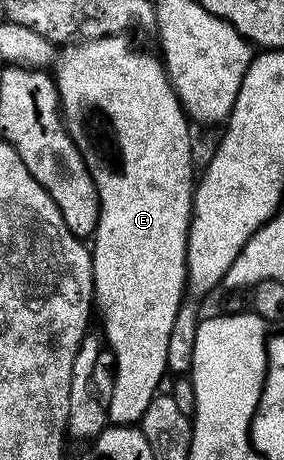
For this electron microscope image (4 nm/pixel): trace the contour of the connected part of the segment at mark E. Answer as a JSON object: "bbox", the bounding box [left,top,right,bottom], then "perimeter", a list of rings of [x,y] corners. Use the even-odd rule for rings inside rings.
{"bbox":[54,35,194,425],"perimeter":[[[107,35],[101,39],[85,39],[79,43],[65,46],[59,52],[54,63],[54,82],[56,93],[60,97],[62,118],[67,126],[69,135],[80,137],[84,131],[84,122],[91,115],[101,115],[106,122],[112,126],[112,135],[116,138],[116,147],[120,150],[120,164],[112,168],[110,164],[104,163],[100,155],[87,156],[86,162],[89,171],[92,172],[92,180],[96,183],[96,191],[100,195],[100,220],[96,226],[94,242],[91,244],[92,253],[92,276],[94,277],[94,307],[98,312],[98,319],[104,322],[102,339],[110,350],[116,354],[116,380],[112,383],[112,396],[107,396],[106,406],[108,418],[116,425],[136,425],[146,413],[150,401],[156,398],[161,390],[160,382],[168,371],[166,361],[166,345],[170,345],[170,329],[174,329],[174,317],[185,302],[186,284],[188,282],[188,227],[192,224],[192,193],[194,190],[194,171],[192,175],[192,135],[188,132],[190,120],[184,114],[180,106],[180,98],[168,80],[168,73],[164,69],[163,62],[155,54],[147,55],[144,51],[135,51],[128,37],[124,35]]]}

